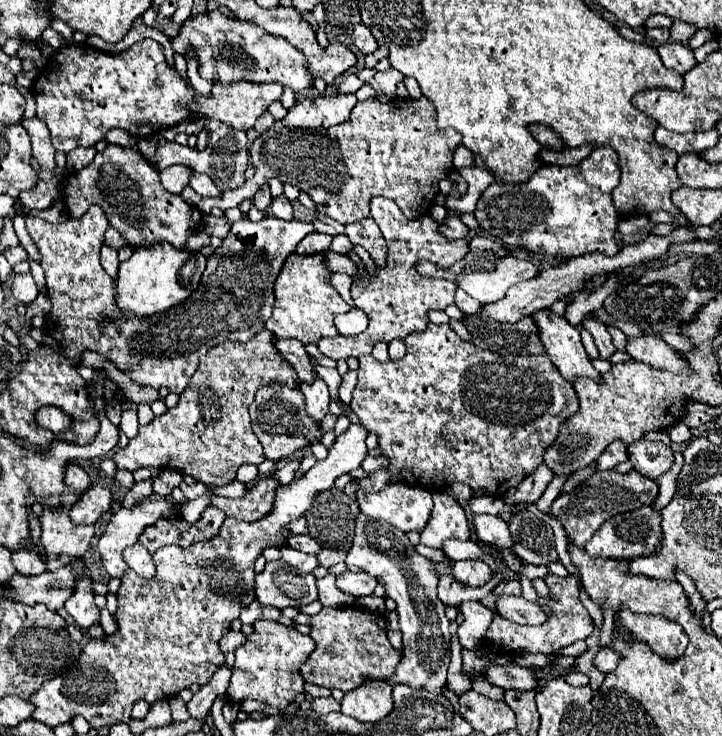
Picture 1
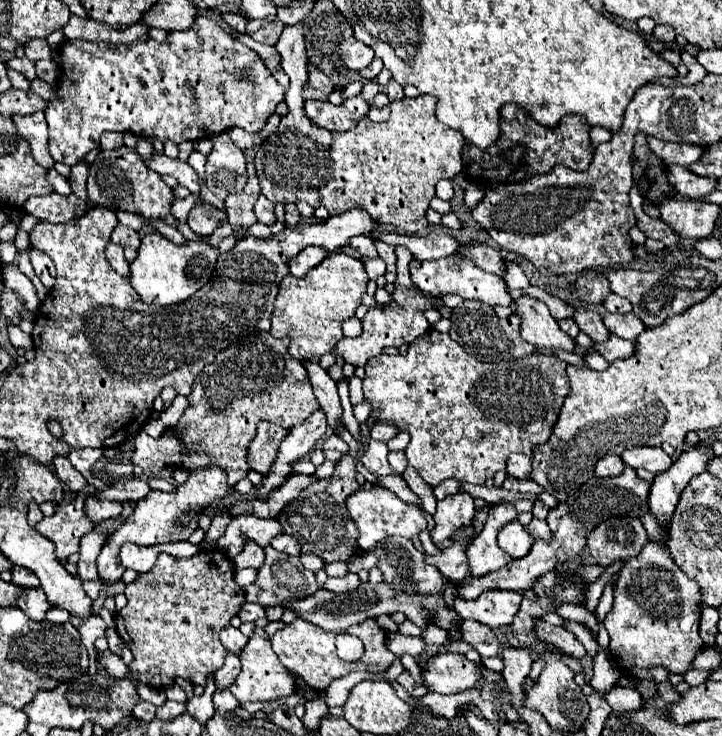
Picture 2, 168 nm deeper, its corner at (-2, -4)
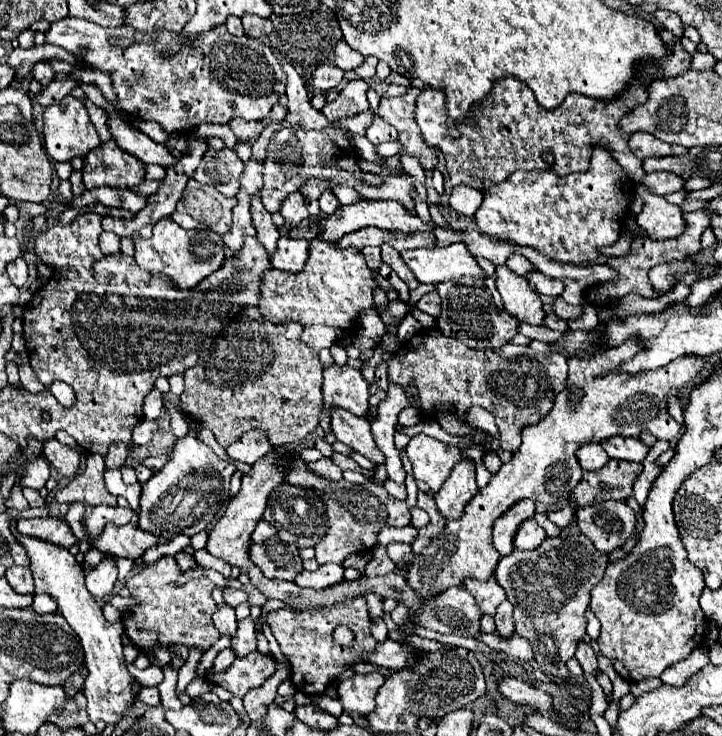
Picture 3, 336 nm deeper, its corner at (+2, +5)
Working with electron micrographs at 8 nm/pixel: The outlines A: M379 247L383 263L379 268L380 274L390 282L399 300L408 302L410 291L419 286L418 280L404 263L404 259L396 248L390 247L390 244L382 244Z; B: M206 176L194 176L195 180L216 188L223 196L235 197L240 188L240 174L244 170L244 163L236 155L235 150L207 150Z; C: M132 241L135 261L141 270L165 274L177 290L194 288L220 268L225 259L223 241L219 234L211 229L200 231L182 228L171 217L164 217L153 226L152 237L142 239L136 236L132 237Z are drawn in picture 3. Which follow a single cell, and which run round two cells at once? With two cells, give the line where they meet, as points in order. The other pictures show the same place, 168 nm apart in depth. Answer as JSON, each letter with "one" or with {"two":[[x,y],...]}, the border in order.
{"A":{"two":[[383,264],[385,263],[411,289]]},"B":"one","C":"one"}

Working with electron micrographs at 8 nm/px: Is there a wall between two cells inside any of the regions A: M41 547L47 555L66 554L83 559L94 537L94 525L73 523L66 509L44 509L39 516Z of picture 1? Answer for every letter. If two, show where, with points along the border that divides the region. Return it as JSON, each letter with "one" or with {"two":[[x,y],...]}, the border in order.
{"A":"one"}

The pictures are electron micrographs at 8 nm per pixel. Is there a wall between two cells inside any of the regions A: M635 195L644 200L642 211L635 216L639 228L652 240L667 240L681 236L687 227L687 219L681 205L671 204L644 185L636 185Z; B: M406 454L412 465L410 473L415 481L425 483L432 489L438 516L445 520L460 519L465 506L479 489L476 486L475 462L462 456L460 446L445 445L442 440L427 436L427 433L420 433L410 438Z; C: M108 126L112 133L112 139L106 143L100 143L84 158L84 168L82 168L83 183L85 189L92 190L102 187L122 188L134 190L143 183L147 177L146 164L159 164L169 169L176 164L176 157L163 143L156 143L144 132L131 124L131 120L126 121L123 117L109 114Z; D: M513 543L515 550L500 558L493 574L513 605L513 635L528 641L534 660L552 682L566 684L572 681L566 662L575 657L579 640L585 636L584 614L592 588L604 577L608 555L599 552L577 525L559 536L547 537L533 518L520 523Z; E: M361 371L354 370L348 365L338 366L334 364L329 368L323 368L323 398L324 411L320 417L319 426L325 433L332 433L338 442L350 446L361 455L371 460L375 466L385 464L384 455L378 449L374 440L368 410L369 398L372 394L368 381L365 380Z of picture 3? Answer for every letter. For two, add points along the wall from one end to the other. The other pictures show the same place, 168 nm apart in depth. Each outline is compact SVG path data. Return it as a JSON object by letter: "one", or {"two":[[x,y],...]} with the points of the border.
{"A":"one","B":{"two":[[467,459],[462,459],[451,470],[441,486],[433,493]]},"C":{"two":[[112,139],[120,147],[138,157],[145,164]]},"D":{"two":[[546,536],[536,547],[531,549],[515,549]]},"E":{"two":[[366,413],[358,415],[335,405],[329,412],[331,432]]}}

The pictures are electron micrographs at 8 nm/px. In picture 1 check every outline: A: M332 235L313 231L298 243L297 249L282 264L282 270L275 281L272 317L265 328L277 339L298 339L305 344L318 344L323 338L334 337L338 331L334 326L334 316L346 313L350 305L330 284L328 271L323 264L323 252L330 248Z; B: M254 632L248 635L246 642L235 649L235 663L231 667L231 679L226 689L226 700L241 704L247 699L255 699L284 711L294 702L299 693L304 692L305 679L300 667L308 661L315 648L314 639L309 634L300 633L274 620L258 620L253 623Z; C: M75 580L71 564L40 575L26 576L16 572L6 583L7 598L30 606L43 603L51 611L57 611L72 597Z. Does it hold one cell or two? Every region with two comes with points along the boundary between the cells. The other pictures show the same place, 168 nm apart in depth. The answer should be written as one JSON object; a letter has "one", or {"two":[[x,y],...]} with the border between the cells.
{"A":{"two":[[294,252],[302,255],[318,252],[322,254]]},"B":"one","C":"one"}

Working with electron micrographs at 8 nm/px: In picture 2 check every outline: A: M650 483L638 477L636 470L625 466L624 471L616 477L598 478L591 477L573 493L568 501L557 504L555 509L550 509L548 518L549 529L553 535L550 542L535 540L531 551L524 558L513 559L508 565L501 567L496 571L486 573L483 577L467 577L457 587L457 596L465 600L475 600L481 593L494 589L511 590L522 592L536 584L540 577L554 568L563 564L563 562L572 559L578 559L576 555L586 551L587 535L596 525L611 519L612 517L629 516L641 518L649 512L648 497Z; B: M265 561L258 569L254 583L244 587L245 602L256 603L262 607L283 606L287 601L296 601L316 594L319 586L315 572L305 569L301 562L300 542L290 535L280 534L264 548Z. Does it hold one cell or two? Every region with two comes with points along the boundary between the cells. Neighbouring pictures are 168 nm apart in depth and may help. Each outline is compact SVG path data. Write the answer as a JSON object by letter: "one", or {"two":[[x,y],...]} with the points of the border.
{"A":"one","B":{"two":[[270,546],[282,552],[300,554]]}}

